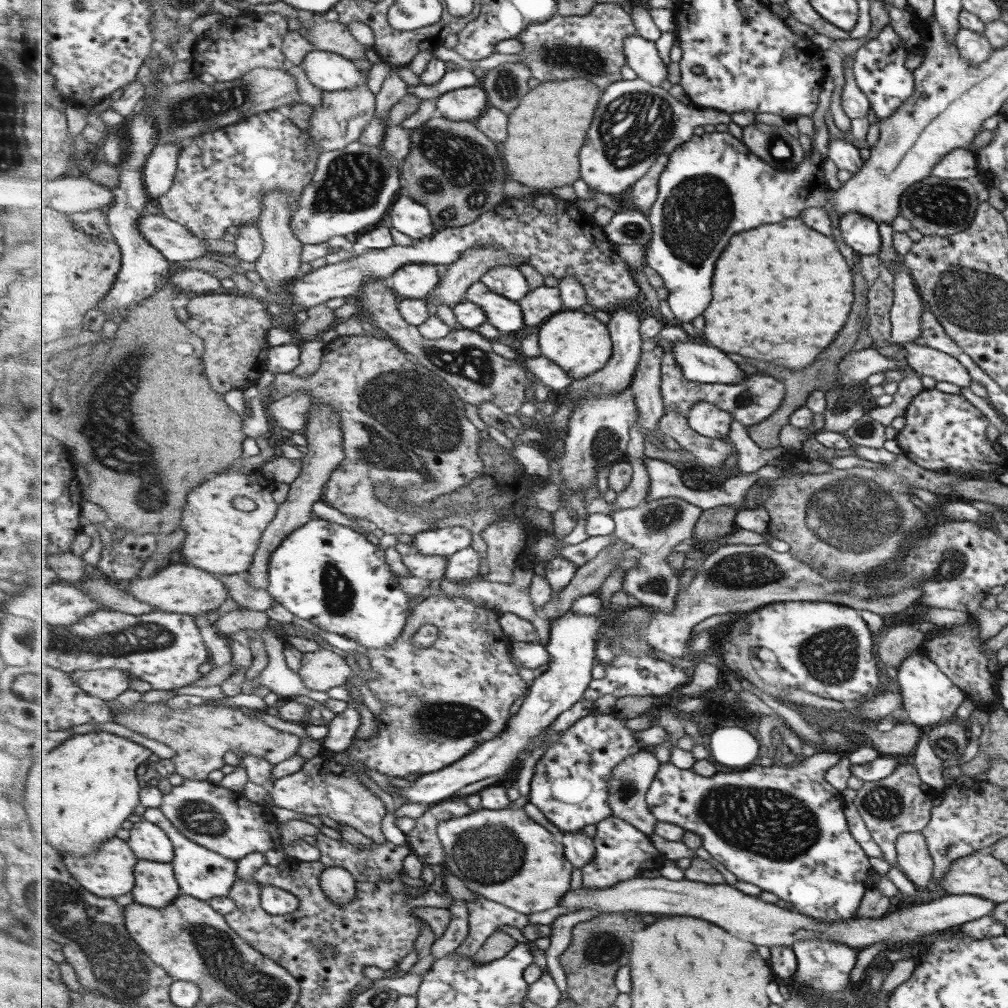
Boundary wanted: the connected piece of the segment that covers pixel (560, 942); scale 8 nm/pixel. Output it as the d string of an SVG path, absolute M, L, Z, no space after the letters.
M575 910L558 916L551 922L551 935L549 938L549 947L544 951L547 971L551 972L553 980L557 982L561 990L561 1002L568 999L566 974L560 965L560 956L568 948L571 942L572 929L580 922L594 919L601 912L598 910Z

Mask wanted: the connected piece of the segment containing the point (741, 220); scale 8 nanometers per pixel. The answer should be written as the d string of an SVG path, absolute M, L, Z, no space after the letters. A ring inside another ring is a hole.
M728 131L695 135L670 154L670 163L660 178L659 198L647 212L648 219L652 222L653 236L651 242L644 246L644 265L654 268L664 278L665 286L668 287L666 302L679 322L691 322L709 308L713 300L711 284L715 276L715 262L727 248L731 236L757 228L761 224L775 224L785 219L799 218L806 208L824 206L829 186L825 181L823 163L823 156L812 148L808 155L804 154L802 161L794 169L773 168L755 154L743 139L735 138Z

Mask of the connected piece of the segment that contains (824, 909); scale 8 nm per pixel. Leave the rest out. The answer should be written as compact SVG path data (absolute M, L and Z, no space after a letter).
M822 748L811 756L806 757L797 768L783 768L777 765L753 766L751 770L743 770L743 772L715 772L710 777L700 776L691 768L677 768L675 764L667 761L660 764L656 779L646 794L646 801L651 812L659 821L675 823L686 831L698 834L703 839L703 847L713 858L735 874L738 880L750 882L763 891L772 892L779 899L787 903L790 902L794 911L800 912L805 916L816 918L818 921L825 921L826 923L843 923L854 918L853 914L855 914L855 908L857 908L857 904L861 900L863 891L866 888L874 887L874 871L867 861L867 855L863 853L863 844L859 844L859 840L855 840L855 836L851 835L851 820L847 820L847 800L843 799L843 792L839 791L839 788L835 788L835 784L831 784L831 780L827 780L827 772L832 772L831 769L835 768L835 764L839 762L841 756L841 752Z

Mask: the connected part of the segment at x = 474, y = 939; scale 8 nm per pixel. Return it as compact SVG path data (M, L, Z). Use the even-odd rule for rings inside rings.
M475 894L473 903L467 903L470 909L469 936L467 940L455 950L461 957L474 957L481 950L489 937L498 932L499 926L513 926L525 928L529 923L529 916L480 894Z

